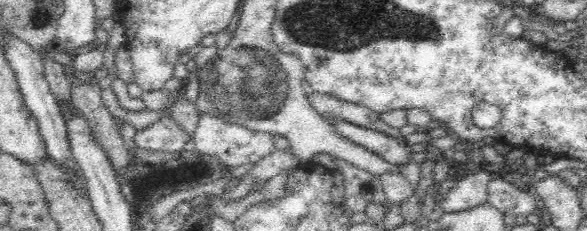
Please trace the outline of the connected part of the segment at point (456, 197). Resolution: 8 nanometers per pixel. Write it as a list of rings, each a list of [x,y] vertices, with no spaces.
[[[474,173],[460,179],[440,207],[444,209],[444,213],[458,213],[484,205],[488,201],[490,181],[492,181],[490,173]]]

